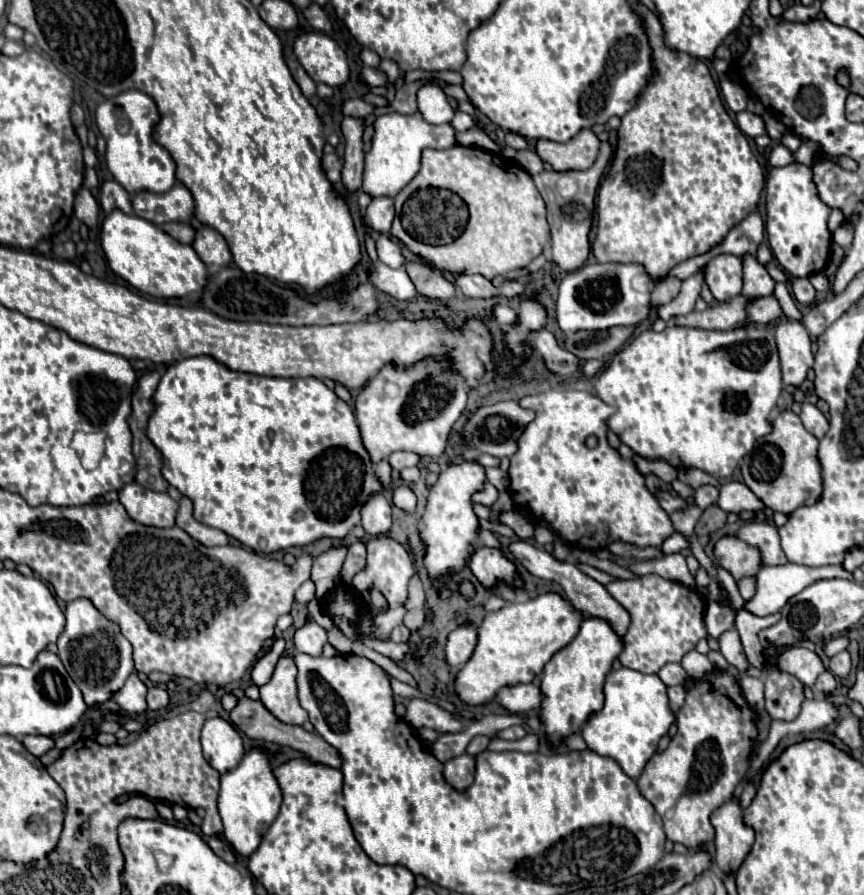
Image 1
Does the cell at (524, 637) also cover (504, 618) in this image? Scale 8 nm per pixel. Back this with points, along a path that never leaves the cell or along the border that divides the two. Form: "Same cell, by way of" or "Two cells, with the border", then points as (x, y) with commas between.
Same cell, by way of (525, 631)

